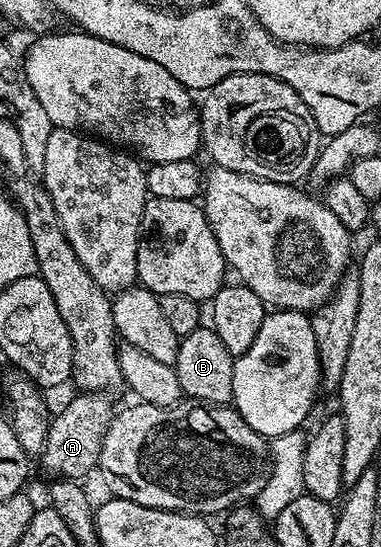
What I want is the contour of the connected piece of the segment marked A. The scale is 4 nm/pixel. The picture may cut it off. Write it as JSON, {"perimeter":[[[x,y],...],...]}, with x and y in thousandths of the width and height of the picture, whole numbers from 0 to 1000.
{"perimeter":[[[213,717],[197,722],[199,726],[150,761],[139,761],[105,846],[131,872],[210,879],[260,852],[268,803],[304,751],[302,746],[294,748],[281,720]]]}

